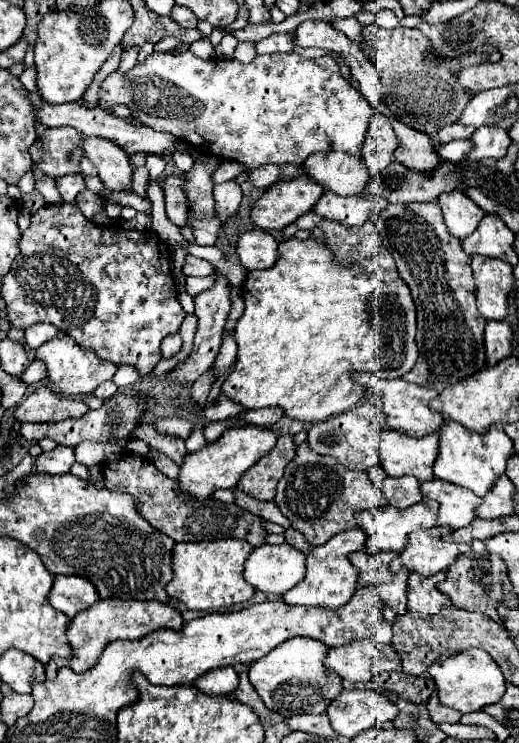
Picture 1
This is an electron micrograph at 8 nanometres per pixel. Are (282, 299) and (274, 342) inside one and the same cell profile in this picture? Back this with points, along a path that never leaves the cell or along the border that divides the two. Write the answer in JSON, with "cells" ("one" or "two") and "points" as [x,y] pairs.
{"cells":"one","points":[[277,342]]}

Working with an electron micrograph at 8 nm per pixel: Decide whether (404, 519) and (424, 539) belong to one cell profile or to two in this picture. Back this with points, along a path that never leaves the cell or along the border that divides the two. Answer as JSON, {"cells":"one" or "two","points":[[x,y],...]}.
{"cells":"two","points":[[399,554],[407,547],[407,536],[411,532],[419,531]]}

